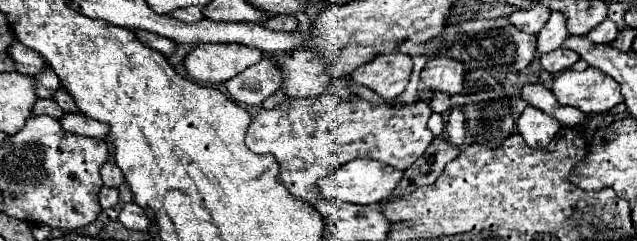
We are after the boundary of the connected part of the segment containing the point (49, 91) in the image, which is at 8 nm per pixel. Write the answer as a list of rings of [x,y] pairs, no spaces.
[[[44,68],[44,72],[40,72],[40,76],[34,76],[34,82],[36,82],[38,98],[52,98],[52,94],[60,88],[58,76],[54,74],[52,68]]]

